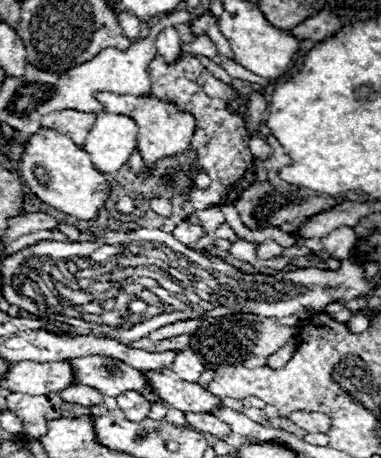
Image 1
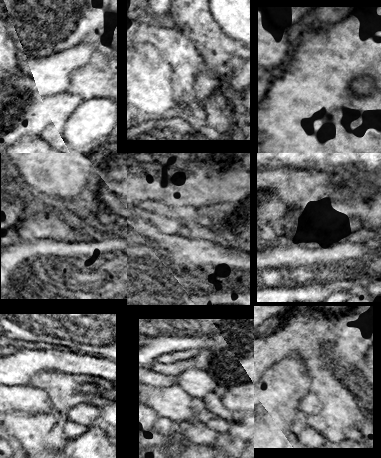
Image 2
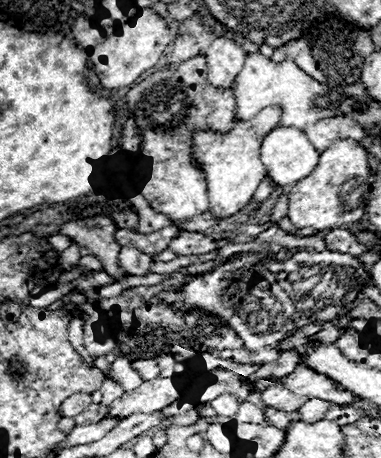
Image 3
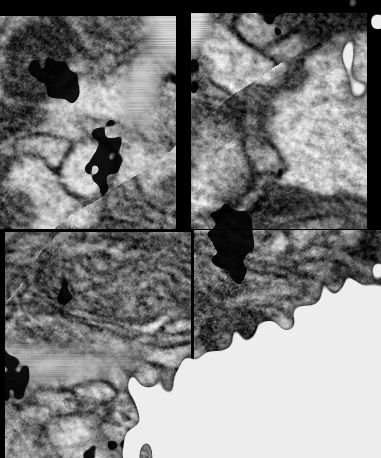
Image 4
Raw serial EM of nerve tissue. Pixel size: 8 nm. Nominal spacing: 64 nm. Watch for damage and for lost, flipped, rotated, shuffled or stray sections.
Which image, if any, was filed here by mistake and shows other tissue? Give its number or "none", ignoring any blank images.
none

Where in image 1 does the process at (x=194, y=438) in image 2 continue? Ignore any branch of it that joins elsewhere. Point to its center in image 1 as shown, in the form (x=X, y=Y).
(x=206, y=423)

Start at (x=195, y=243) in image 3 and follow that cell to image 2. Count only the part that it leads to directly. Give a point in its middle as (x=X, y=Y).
(x=167, y=226)

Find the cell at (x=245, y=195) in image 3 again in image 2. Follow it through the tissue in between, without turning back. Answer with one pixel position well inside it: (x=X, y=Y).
(x=140, y=68)

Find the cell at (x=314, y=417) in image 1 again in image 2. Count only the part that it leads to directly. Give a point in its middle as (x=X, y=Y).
(x=311, y=404)

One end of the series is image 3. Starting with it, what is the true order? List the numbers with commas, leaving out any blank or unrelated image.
3, 4, 1, 2

